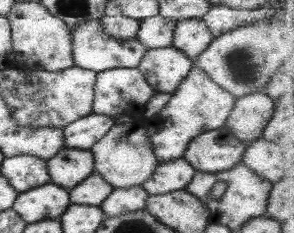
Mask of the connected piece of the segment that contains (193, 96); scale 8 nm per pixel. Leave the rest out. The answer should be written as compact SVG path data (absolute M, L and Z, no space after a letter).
M191 66L188 75L178 84L176 91L145 128L154 157L158 162L182 158L184 149L193 137L225 125L234 102L234 96L212 82L200 68Z

